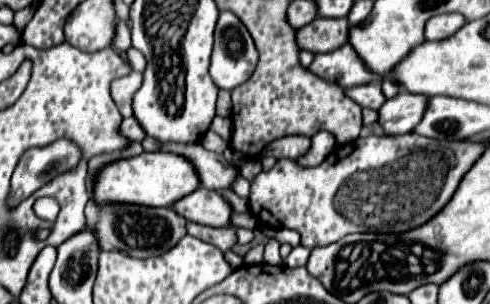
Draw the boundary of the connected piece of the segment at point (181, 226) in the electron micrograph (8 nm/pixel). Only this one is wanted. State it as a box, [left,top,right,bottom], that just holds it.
[85,200,187,258]

